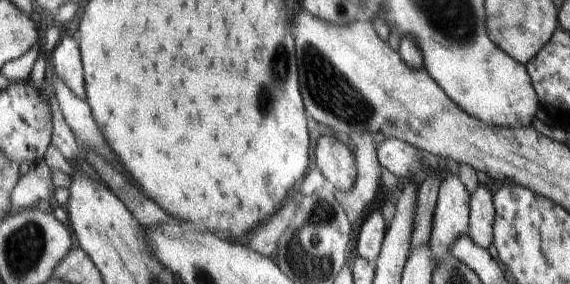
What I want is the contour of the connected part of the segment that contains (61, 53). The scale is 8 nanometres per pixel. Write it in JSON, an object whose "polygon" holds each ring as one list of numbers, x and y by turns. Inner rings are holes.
{"polygon":[[63,37,54,47,50,59,54,75,57,75,79,99,86,99,83,66,79,45,73,37]]}

